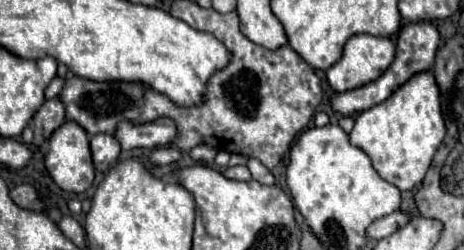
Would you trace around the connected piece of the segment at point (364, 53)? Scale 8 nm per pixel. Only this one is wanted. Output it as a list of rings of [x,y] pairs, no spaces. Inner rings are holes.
[[[353,35],[343,49],[343,57],[327,71],[327,81],[335,93],[345,93],[363,87],[373,79],[377,79],[393,63],[393,57],[395,57],[395,43],[391,39],[373,35]]]

